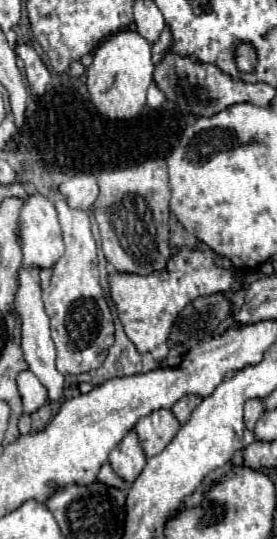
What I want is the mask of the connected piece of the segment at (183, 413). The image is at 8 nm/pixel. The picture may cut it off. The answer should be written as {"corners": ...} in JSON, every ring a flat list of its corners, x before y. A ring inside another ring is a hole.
{"corners":[[188,394,188,396,180,398,180,400,172,406,172,414,176,416,176,420,178,420,180,424,186,424,188,418,190,418,190,414,192,414,192,410,194,410,200,402,202,402,202,398,198,398,198,396,194,396,194,394]]}

